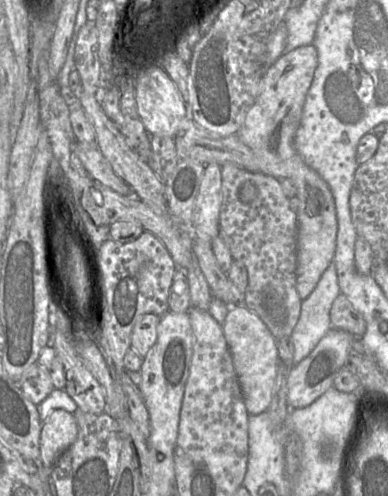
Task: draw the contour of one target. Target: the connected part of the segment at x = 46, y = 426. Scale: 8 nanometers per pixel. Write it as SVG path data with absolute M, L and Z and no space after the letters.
M55 409L42 423L40 434L40 459L47 469L52 469L60 455L76 440L78 426L73 413Z

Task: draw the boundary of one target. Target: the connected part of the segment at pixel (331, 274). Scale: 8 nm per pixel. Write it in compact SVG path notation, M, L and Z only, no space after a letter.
M334 259L311 294L301 304L299 319L291 333L294 346L292 364L299 364L331 329L331 306L340 294Z

